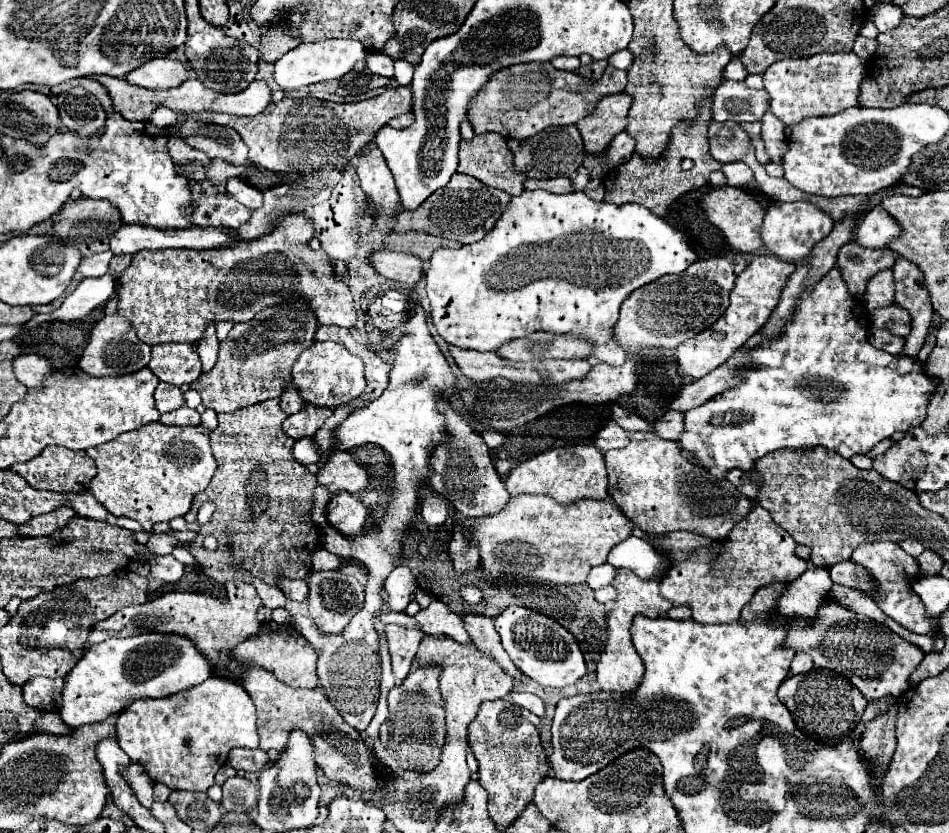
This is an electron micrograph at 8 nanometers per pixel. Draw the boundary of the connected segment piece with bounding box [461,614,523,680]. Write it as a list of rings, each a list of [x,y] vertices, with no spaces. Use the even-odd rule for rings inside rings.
[[[465,614],[463,618],[463,626],[467,630],[467,634],[471,636],[471,640],[475,642],[475,646],[481,652],[491,654],[503,670],[507,670],[507,674],[511,674],[515,680],[523,680],[523,674],[517,670],[517,666],[511,662],[509,654],[503,650],[499,634],[493,626],[493,618],[487,616],[477,616],[477,614]]]

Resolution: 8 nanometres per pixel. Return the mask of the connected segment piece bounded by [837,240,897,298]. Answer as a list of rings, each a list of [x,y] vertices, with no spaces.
[[[851,240],[841,246],[837,266],[843,274],[843,280],[847,282],[847,288],[851,290],[851,296],[861,298],[869,278],[885,268],[893,268],[895,258],[897,254],[891,248],[867,250],[865,246],[859,246],[859,242]]]

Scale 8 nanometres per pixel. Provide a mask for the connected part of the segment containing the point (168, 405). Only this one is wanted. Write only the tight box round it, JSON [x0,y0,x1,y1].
[155,382,185,414]

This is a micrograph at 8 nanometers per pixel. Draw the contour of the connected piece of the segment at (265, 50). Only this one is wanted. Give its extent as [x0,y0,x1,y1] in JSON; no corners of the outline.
[259,22,299,62]

